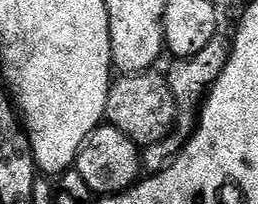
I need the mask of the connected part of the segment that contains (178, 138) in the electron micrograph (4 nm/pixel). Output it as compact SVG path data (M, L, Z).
M222 35L214 37L212 43L208 43L208 47L204 47L204 51L199 51L197 55L191 57L175 60L174 66L168 69L170 90L176 99L178 117L174 121L170 134L142 149L142 167L147 174L153 175L165 171L171 160L177 157L178 152L186 146L187 141L194 134L194 130L198 128L198 118L206 94L216 83L216 79L220 79L224 67L228 67L231 42L227 38L225 41L224 37Z

